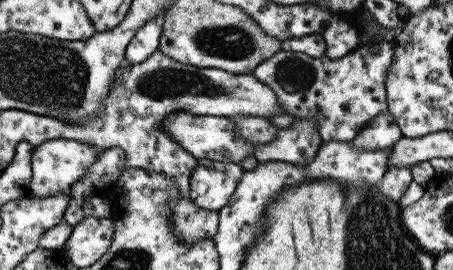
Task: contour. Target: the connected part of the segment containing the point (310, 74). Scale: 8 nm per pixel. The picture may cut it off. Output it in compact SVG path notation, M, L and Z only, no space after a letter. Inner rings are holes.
M389 41L370 45L367 56L352 50L339 59L325 54L314 58L303 52L280 50L261 62L252 74L276 93L287 114L300 120L315 118L321 144L346 142L360 133L369 120L386 112L385 82L396 53L394 44Z

